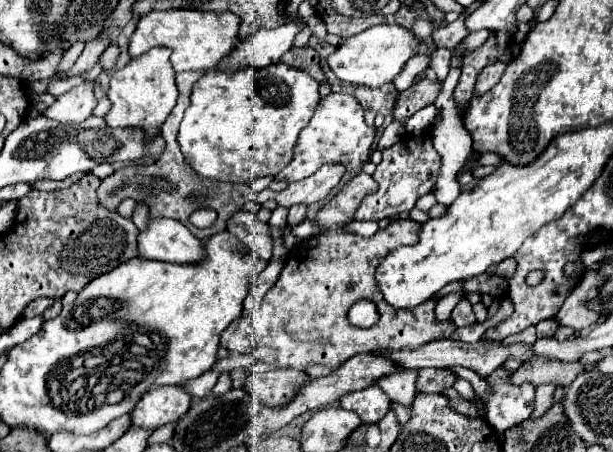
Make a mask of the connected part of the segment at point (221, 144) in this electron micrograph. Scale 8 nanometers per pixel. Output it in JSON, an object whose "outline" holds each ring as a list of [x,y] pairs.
{"outline":[[[275,63],[265,69],[239,69],[235,73],[207,71],[191,91],[191,105],[185,109],[185,117],[179,127],[179,143],[185,155],[185,161],[203,177],[245,183],[255,177],[275,175],[283,169],[293,155],[293,147],[307,121],[311,121],[311,113],[315,113],[315,105],[319,103],[319,83],[307,75],[303,69],[291,67],[287,63]]]}

